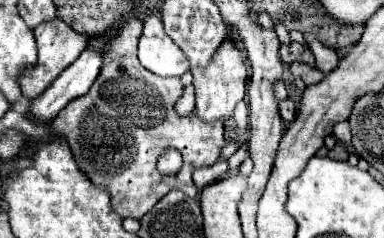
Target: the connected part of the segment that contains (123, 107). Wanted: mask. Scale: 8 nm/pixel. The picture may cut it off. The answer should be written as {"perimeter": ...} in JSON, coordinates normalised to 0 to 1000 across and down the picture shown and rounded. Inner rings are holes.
{"perimeter":[[[354,67],[323,76],[323,109],[313,109],[307,134],[286,151],[266,202],[271,277],[260,286],[260,319],[250,328],[229,395],[177,429],[177,445],[167,445],[167,462],[156,462],[156,479],[130,513],[135,563],[161,571],[177,597],[177,613],[193,639],[198,689],[219,714],[229,756],[281,798],[281,815],[292,824],[292,882],[313,899],[313,916],[359,916],[359,924],[380,891],[391,891],[401,857],[422,824],[432,824],[443,798],[479,798],[479,815],[490,815],[495,832],[510,832],[516,790],[500,765],[500,723],[526,697],[552,697],[568,672],[578,613],[589,605],[578,513],[521,513],[521,496],[510,496],[510,462],[479,487],[458,479],[453,437],[474,403],[479,361],[469,328],[417,328],[385,303],[359,261],[354,193],[359,193],[365,143],[370,143],[370,84]],[[432,613],[464,622],[479,664],[469,723],[448,739],[427,739],[406,706],[411,655],[432,630]]]}

